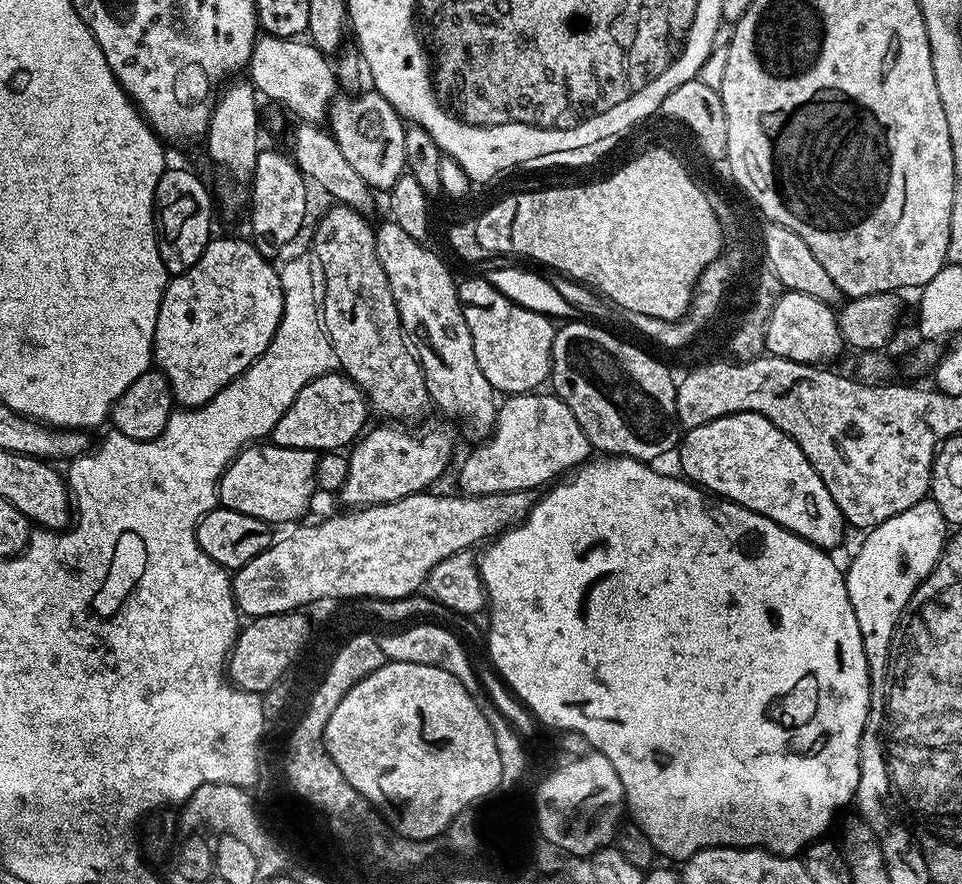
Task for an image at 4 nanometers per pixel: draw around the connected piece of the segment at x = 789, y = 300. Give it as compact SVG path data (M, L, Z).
M785 291L768 319L764 347L771 355L803 364L820 366L828 362L824 360L834 359L842 349L842 339L840 321L833 305L810 298L810 294Z

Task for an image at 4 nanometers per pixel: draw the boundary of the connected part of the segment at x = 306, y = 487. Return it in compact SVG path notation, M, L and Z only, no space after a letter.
M271 442L249 444L228 461L228 469L220 479L219 503L230 510L238 510L238 514L262 518L262 522L273 526L291 525L304 518L299 516L306 515L312 504L312 492L317 491L317 459L317 453L310 450L294 450Z

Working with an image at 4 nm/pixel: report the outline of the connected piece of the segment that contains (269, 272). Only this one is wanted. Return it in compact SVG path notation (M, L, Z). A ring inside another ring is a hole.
M224 236L221 240L216 239L209 239L202 258L198 258L198 262L194 262L194 266L190 266L190 270L186 270L181 276L172 276L169 279L168 285L164 288L162 306L158 310L158 322L154 326L152 359L155 367L170 382L172 399L180 408L197 408L206 402L210 402L210 398L214 398L214 394L221 392L231 380L242 375L263 354L266 346L270 346L284 313L284 299L282 298L282 286L280 285L280 274L277 265L272 265L273 261L259 252L251 239L235 240L232 236Z

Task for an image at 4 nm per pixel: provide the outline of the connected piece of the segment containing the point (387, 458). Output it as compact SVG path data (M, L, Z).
M439 419L429 424L421 423L417 432L412 429L415 427L397 426L392 422L381 423L381 428L369 427L347 453L350 472L338 493L338 499L344 503L341 505L369 508L375 504L398 502L416 492L431 489L431 484L447 470L458 437L457 429L447 419Z

